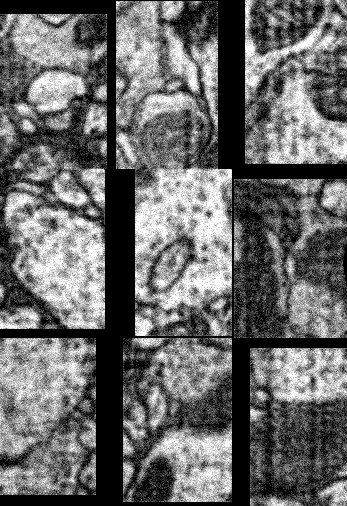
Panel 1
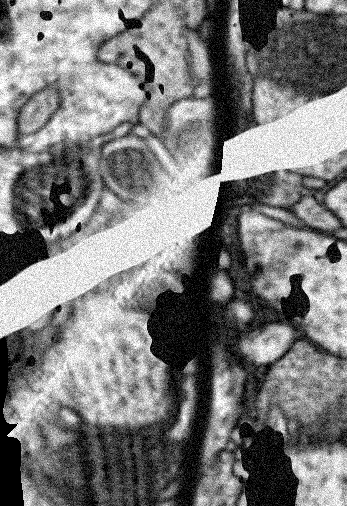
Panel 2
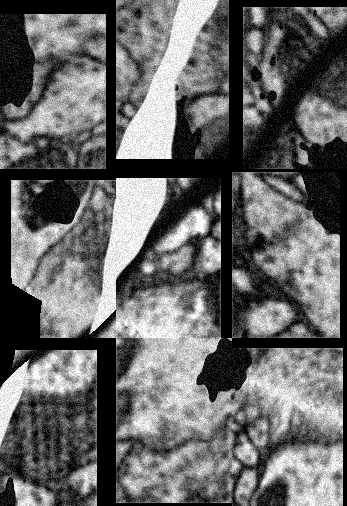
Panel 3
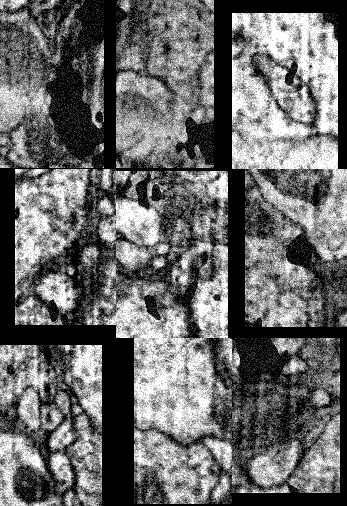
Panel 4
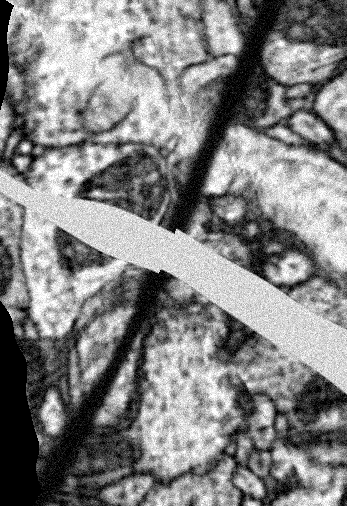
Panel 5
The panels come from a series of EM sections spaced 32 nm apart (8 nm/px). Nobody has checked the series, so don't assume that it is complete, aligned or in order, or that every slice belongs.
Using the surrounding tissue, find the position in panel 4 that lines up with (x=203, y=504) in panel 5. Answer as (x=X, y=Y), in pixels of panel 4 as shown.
(x=140, y=457)

